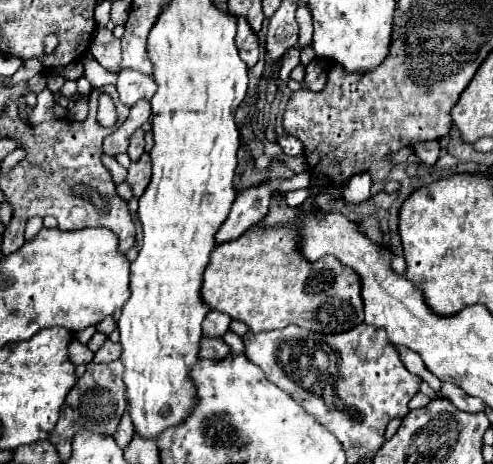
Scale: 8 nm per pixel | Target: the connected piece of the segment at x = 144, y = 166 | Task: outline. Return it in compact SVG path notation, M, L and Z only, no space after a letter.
M143 153L141 159L133 161L129 167L129 175L127 175L127 183L133 189L133 195L139 199L145 191L145 187L149 185L151 179L151 157L149 153Z

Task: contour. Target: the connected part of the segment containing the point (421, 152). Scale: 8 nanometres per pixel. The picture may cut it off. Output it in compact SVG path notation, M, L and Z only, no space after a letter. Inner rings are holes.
M425 141L425 143L415 143L415 155L419 157L421 163L425 165L435 165L437 157L439 157L439 141Z

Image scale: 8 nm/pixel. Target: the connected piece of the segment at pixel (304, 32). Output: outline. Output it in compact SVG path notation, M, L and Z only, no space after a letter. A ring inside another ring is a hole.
M301 7L297 11L297 23L299 23L299 45L309 45L313 37L313 21L307 7Z

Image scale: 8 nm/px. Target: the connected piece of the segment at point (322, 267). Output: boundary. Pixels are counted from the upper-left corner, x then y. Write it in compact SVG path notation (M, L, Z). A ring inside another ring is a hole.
M251 227L239 239L217 245L203 273L201 299L209 309L231 315L231 319L245 323L253 333L285 329L287 325L299 325L315 333L343 333L363 323L363 301L359 299L359 277L355 271L339 265L335 257L321 257L309 263L295 251L295 231L287 231L287 227L275 231Z

